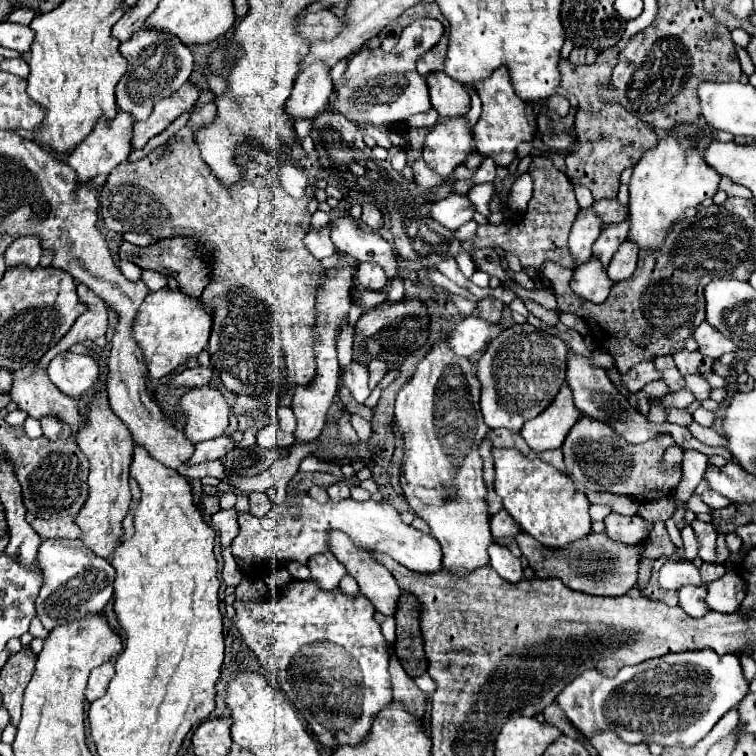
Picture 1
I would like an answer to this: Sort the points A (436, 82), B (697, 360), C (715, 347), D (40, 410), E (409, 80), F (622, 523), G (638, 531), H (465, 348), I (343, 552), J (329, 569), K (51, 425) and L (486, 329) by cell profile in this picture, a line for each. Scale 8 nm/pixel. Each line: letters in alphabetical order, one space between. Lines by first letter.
A
B
C
D
E
F G
H L
I
J
K

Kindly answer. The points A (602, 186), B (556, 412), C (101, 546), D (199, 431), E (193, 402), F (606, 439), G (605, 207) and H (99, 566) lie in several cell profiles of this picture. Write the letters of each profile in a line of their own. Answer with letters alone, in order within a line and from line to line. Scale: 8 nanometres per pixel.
A
B
C
D E
F
G
H

